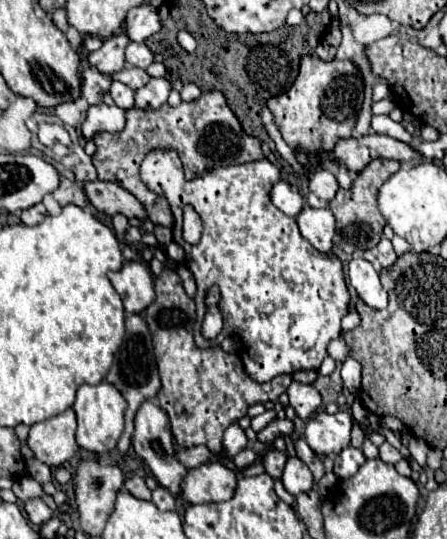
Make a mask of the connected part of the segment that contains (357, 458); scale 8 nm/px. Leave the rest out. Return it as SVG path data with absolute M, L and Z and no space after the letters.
M347 446L345 450L341 450L335 458L335 474L339 478L351 478L359 468L361 464L365 462L365 456L359 448L353 448L353 446Z

